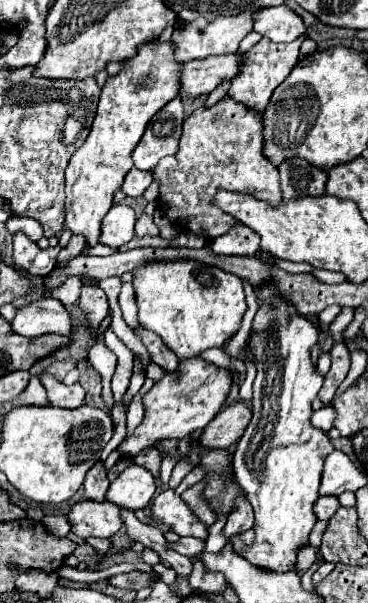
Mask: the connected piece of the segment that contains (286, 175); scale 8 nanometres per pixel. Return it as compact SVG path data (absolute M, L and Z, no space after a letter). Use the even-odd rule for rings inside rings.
M286 159L278 165L278 171L284 199L324 193L326 171L308 163L306 159Z

